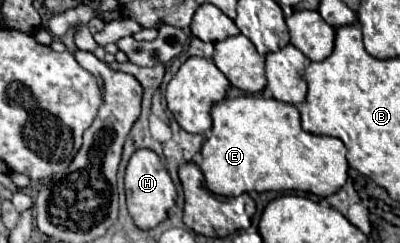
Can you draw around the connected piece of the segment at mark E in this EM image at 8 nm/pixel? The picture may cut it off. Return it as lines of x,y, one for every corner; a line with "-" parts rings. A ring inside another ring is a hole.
241,95
235,99
223,99
211,107
213,129
211,137
203,143
201,171
205,175
205,185
215,195
241,195
251,191
303,191
317,197
329,197
339,191
347,181
347,149
341,139
311,135
301,129
299,111
291,103
277,99
265,99
261,95

